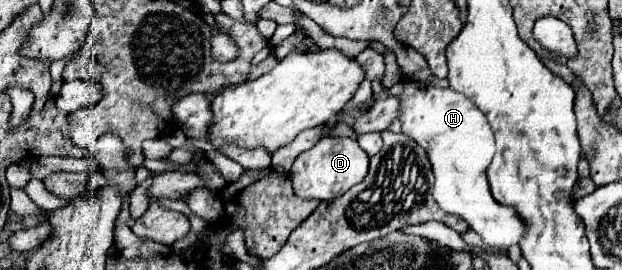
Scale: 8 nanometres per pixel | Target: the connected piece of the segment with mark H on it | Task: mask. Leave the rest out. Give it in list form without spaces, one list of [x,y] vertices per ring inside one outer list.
[[[418,79],[406,85],[400,97],[402,133],[426,149],[436,177],[434,199],[440,209],[462,217],[488,247],[508,251],[512,245],[520,245],[522,237],[526,237],[526,225],[522,225],[522,217],[514,207],[494,201],[484,173],[494,155],[494,135],[482,111],[468,97]]]

